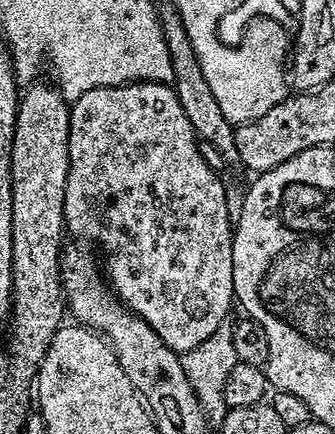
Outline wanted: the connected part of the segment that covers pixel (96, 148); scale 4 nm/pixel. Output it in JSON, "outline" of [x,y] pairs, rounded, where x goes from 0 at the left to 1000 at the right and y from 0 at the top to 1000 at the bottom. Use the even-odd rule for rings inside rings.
{"outline":[[[373,191],[364,200],[296,200],[293,205],[269,205],[269,214],[245,214],[245,224],[233,224],[227,235],[209,247],[209,325],[203,327],[203,406],[197,408],[197,435],[191,438],[191,521],[200,539],[242,541],[266,562],[290,560],[310,576],[310,597],[304,588],[304,615],[316,627],[319,650],[328,654],[331,668],[349,689],[370,700],[373,710],[391,724],[412,728],[424,740],[436,740],[448,749],[448,758],[460,758],[460,767],[472,767],[472,776],[484,776],[484,786],[507,806],[528,813],[546,813],[579,804],[591,795],[603,795],[603,786],[648,763],[651,756],[672,751],[681,714],[699,707],[699,592],[693,590],[693,537],[699,514],[681,505],[675,445],[660,422],[660,406],[648,396],[627,389],[627,380],[615,380],[615,371],[603,371],[603,353],[597,350],[597,329],[585,316],[585,300],[567,288],[567,270],[555,270],[543,242],[531,233],[522,207],[496,191]]]}

